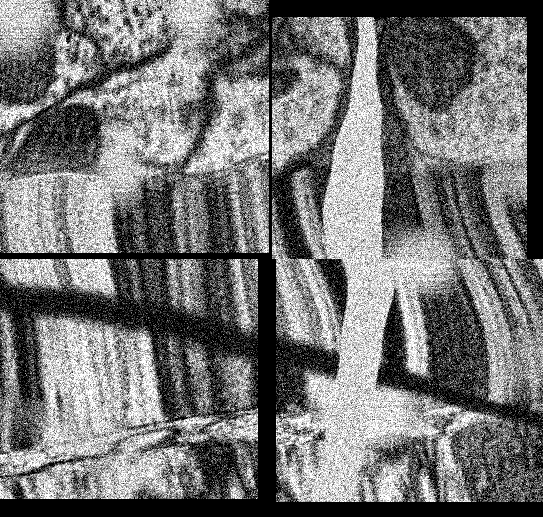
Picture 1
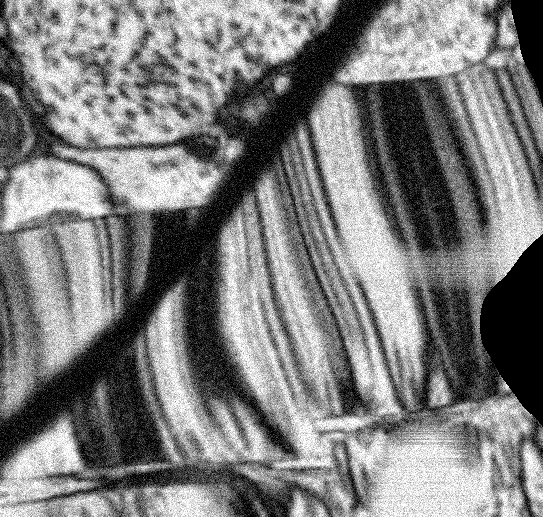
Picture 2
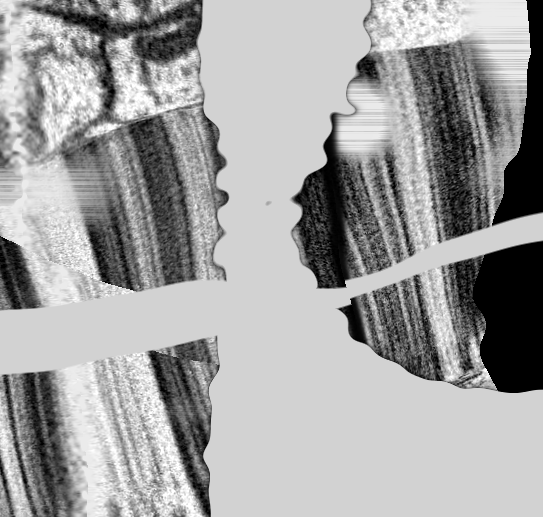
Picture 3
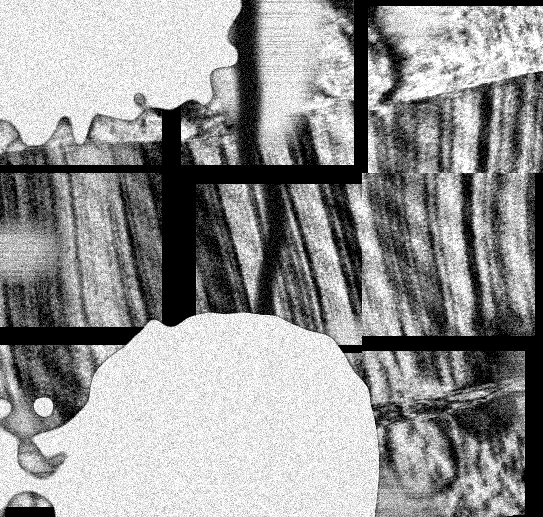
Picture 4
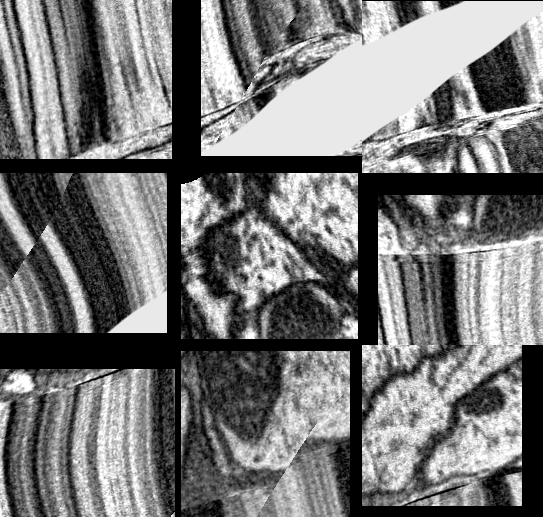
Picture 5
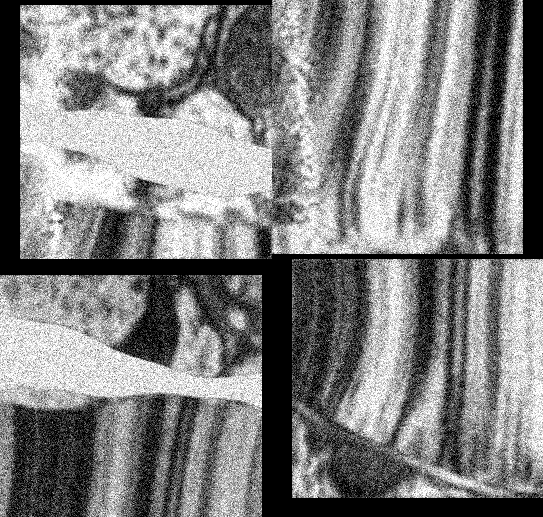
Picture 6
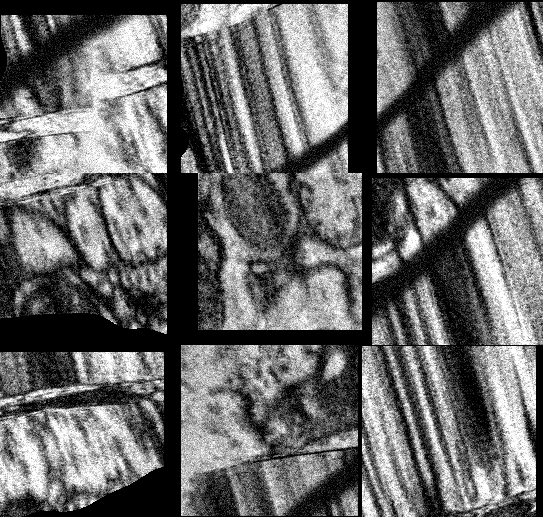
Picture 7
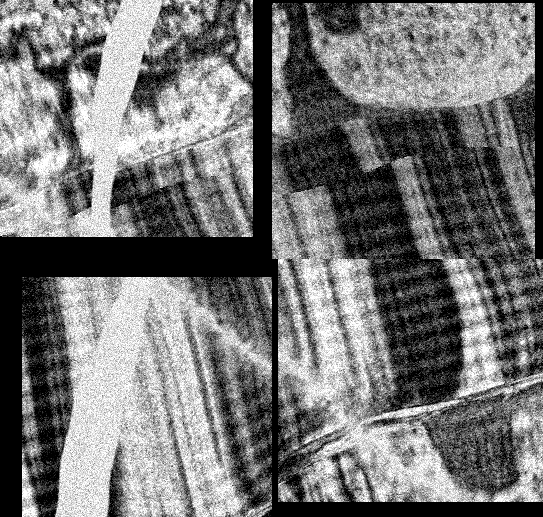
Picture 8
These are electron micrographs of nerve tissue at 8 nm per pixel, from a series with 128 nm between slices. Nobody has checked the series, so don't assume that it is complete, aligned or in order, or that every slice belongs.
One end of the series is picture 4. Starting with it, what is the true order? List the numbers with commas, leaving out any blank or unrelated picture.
4, 7, 2, 6, 8, 3, 1, 5

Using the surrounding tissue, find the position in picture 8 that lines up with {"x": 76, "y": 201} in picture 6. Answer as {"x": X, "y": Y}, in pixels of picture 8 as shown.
{"x": 128, "y": 166}

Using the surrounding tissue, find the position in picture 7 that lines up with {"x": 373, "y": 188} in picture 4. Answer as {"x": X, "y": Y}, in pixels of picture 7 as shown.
{"x": 439, "y": 309}

